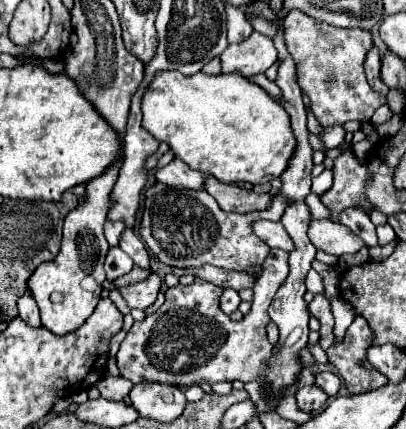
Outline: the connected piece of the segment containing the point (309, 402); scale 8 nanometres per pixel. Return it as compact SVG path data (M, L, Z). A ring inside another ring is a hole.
M310 385L310 387L300 387L296 391L296 401L298 401L298 407L306 413L318 413L324 403L328 401L328 395L316 387L316 385Z

